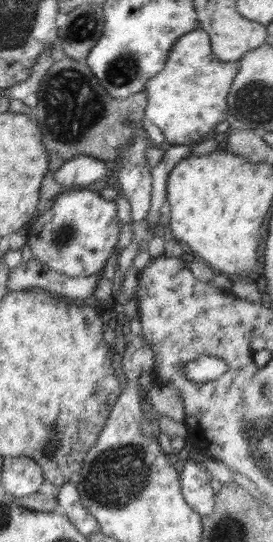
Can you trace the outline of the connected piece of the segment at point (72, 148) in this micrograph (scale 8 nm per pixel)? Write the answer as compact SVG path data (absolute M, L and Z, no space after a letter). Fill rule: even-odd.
M67 56L54 62L40 81L38 106L36 107L36 122L47 149L49 170L56 171L66 161L78 156L90 156L109 163L117 161L119 153L129 146L135 133L143 128L141 121L145 117L146 105L148 105L146 91L124 99L110 96L108 91L100 85L85 60L76 60Z

